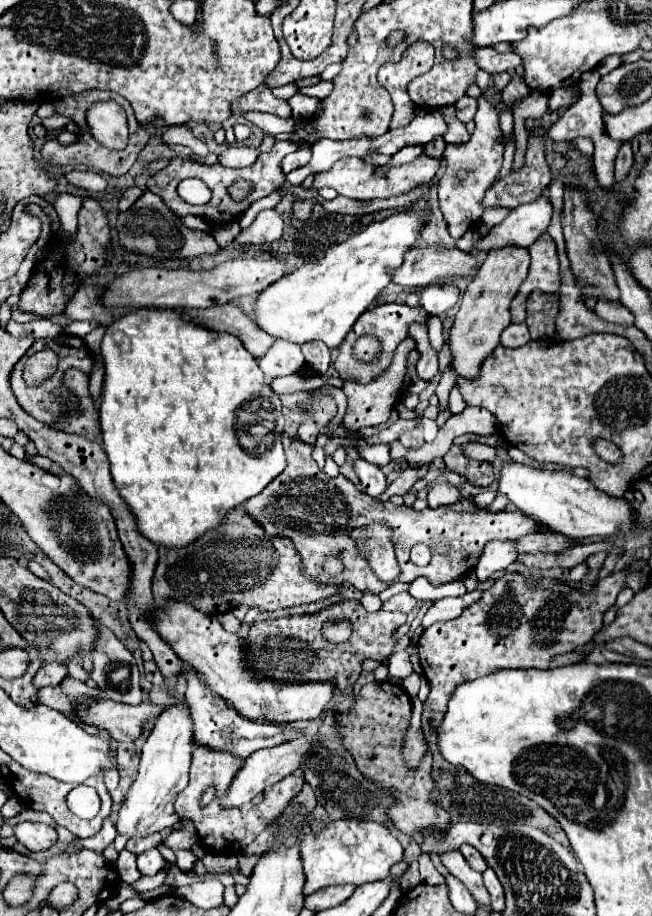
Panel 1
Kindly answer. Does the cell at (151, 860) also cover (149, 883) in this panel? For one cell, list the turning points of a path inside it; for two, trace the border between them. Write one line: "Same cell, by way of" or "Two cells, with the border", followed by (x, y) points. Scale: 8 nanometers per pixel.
Two cells, with the border (143, 875), (154, 876), (165, 867), (165, 864), (167, 862)

